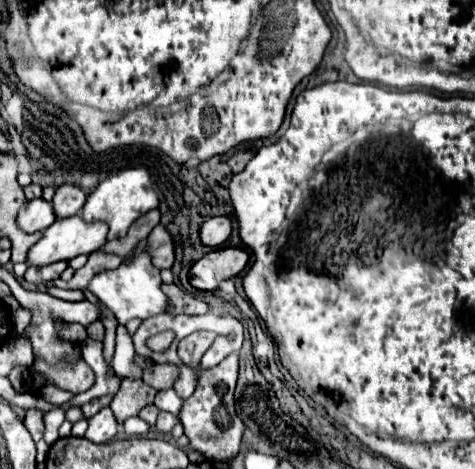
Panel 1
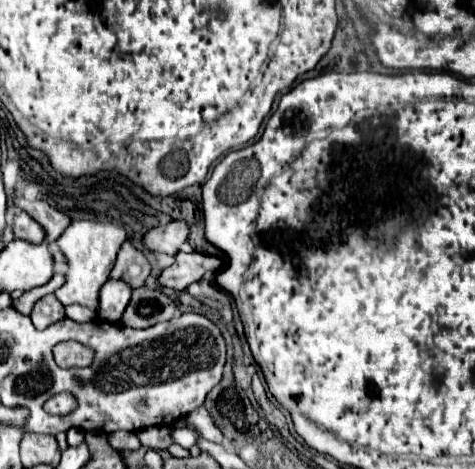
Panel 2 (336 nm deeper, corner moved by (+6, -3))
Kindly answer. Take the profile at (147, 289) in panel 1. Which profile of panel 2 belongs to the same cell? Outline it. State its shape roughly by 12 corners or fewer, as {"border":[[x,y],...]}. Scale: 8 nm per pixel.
{"border":[[69,305],[65,309],[69,319],[87,323],[95,319],[93,311],[81,305]]}

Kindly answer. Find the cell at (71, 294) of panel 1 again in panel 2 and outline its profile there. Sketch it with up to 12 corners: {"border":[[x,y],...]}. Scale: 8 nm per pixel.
{"border":[[107,281],[99,295],[99,317],[115,323],[131,299],[123,281]]}

